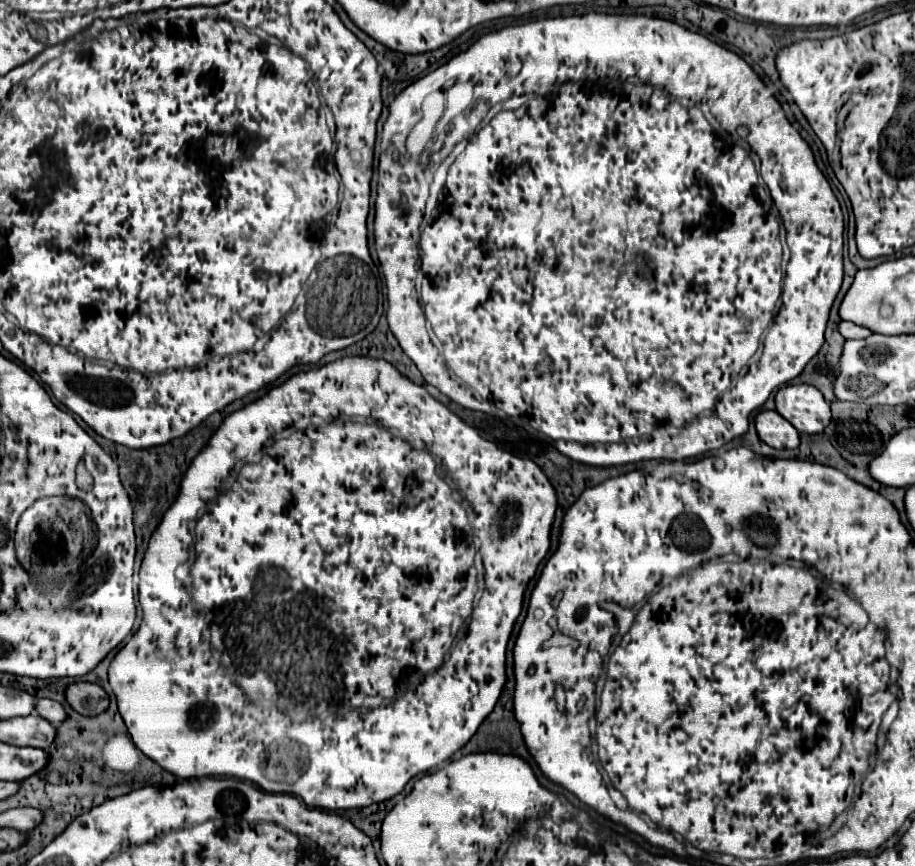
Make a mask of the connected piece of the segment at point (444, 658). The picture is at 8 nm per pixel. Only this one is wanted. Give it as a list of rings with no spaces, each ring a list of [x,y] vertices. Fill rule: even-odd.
[[[342,357],[342,359],[336,359],[336,361],[326,363],[326,365],[322,365],[322,367],[314,367],[314,369],[310,369],[310,371],[302,371],[302,373],[296,373],[296,375],[288,377],[284,383],[272,387],[272,389],[270,389],[266,395],[262,395],[260,399],[256,399],[256,401],[244,405],[242,409],[230,413],[230,415],[220,423],[220,427],[212,433],[212,437],[208,439],[208,443],[200,449],[200,453],[194,457],[194,461],[192,461],[190,467],[186,469],[186,473],[184,473],[184,477],[182,477],[182,481],[180,481],[180,489],[178,489],[176,501],[174,501],[174,503],[168,507],[168,511],[162,515],[160,525],[156,527],[156,531],[152,533],[152,537],[150,537],[150,541],[148,541],[148,549],[146,549],[146,553],[144,553],[142,567],[140,567],[140,573],[138,573],[138,575],[140,575],[140,583],[138,583],[138,601],[140,601],[142,613],[144,613],[144,615],[142,615],[142,623],[140,623],[138,631],[128,639],[128,643],[116,653],[116,657],[110,661],[110,667],[108,667],[108,681],[110,681],[110,687],[112,687],[114,695],[116,695],[118,711],[120,711],[120,715],[122,715],[126,727],[128,727],[128,733],[132,735],[132,741],[136,743],[136,747],[138,747],[146,757],[150,757],[150,759],[156,761],[162,769],[168,769],[172,775],[176,775],[176,777],[180,777],[180,779],[206,777],[206,775],[222,775],[222,777],[246,779],[246,781],[256,783],[258,787],[262,787],[262,789],[268,791],[268,793],[292,793],[292,795],[296,795],[296,797],[302,797],[302,801],[304,801],[306,805],[310,805],[310,807],[320,807],[320,809],[330,809],[330,811],[336,811],[336,809],[354,809],[354,807],[368,807],[368,805],[372,805],[372,803],[380,803],[380,801],[392,799],[394,795],[398,795],[398,793],[406,787],[406,783],[408,783],[412,777],[416,777],[418,773],[430,771],[432,767],[438,767],[440,763],[444,763],[446,759],[450,759],[460,747],[464,747],[464,745],[470,741],[470,737],[476,733],[476,729],[480,727],[480,723],[492,713],[492,709],[494,709],[494,705],[496,705],[496,701],[498,701],[498,697],[500,697],[500,693],[502,693],[502,689],[504,689],[504,685],[506,685],[506,681],[508,681],[508,677],[506,677],[506,647],[508,647],[512,629],[514,629],[514,625],[516,625],[516,621],[518,621],[518,617],[520,617],[520,613],[522,613],[526,587],[528,587],[530,579],[536,575],[538,565],[542,563],[542,559],[544,559],[544,557],[548,555],[548,551],[550,551],[550,529],[552,529],[552,523],[554,523],[554,517],[556,517],[556,509],[558,509],[556,491],[554,491],[552,483],[548,481],[548,477],[542,473],[542,469],[540,469],[534,461],[530,461],[530,459],[520,459],[520,457],[516,457],[516,455],[512,455],[512,453],[508,453],[508,451],[498,449],[492,441],[486,441],[484,437],[480,437],[478,431],[476,431],[474,427],[470,427],[470,425],[468,425],[466,421],[462,421],[456,413],[452,413],[450,409],[446,409],[446,405],[442,405],[440,401],[436,401],[424,387],[420,387],[420,385],[416,385],[414,381],[410,381],[406,375],[402,375],[394,365],[390,365],[390,363],[384,361],[384,359],[372,359],[372,357]],[[300,415],[306,415],[306,417],[318,415],[318,417],[326,419],[328,423],[324,423],[324,425],[308,425],[306,429],[294,431],[294,433],[290,433],[290,435],[286,435],[286,437],[276,437],[278,433],[282,433],[284,429],[288,429]],[[404,439],[406,439],[408,443],[416,445],[416,449],[410,447]],[[432,455],[438,457],[442,465],[436,463],[436,459],[434,459]],[[248,457],[260,457],[260,459],[254,461],[254,463],[248,463]],[[238,465],[242,465],[242,467],[240,467],[240,471],[238,471],[234,483],[232,483],[232,487],[220,489],[220,481],[224,481],[224,477],[228,477],[228,469],[236,469]],[[456,489],[460,491],[460,495],[462,495],[464,499],[468,499],[468,501],[472,503],[472,509],[474,509],[474,515],[476,515],[474,521],[472,521],[474,539],[480,541],[480,553],[482,553],[482,561],[484,561],[486,591],[484,591],[484,595],[482,595],[482,599],[478,601],[476,607],[474,607],[474,595],[476,595],[476,591],[478,591],[478,577],[476,577],[476,569],[474,569],[474,555],[476,555],[476,551],[474,551],[474,547],[472,547],[470,541],[468,541],[468,535],[472,533],[472,527],[470,527],[470,521],[468,521],[468,513],[466,513],[466,509],[462,507],[462,497],[458,495]],[[188,521],[196,521],[196,529],[194,529],[194,535],[196,535],[196,543],[194,543],[196,561],[194,561],[194,565],[192,565],[192,569],[190,569],[190,577],[192,577],[192,589],[190,589],[190,593],[192,593],[192,595],[190,595],[188,589],[174,577],[174,569],[176,569],[180,563],[184,563],[184,561],[188,559],[190,545],[192,545],[192,535],[190,535],[190,529],[188,529]],[[192,599],[194,599],[198,605],[204,607],[208,629],[206,629],[204,617],[200,617],[200,611],[196,609],[196,603],[194,603]],[[470,615],[472,615],[472,621],[470,621],[470,625],[468,625],[468,635],[466,635],[466,639],[464,639],[456,649],[452,649],[452,643],[454,643],[458,631],[460,631],[462,625],[470,619]],[[304,747],[306,747],[306,751],[308,751],[308,769],[306,769],[306,773],[300,773],[300,771],[304,771]]]

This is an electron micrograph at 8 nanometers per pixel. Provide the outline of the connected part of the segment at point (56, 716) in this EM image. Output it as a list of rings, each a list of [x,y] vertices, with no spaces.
[[[36,699],[34,713],[44,717],[46,721],[50,721],[52,725],[60,725],[60,721],[64,721],[64,715],[66,715],[64,707],[52,699]]]

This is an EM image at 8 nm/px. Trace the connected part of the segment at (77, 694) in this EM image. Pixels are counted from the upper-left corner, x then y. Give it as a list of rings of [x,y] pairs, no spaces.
[[[78,681],[68,685],[64,691],[64,697],[70,703],[70,707],[80,715],[98,715],[110,703],[106,691],[88,681]]]

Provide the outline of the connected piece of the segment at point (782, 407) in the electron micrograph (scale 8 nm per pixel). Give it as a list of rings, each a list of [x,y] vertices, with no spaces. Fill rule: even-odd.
[[[788,385],[782,387],[776,397],[776,411],[790,423],[798,433],[822,433],[830,423],[830,403],[812,385]]]

